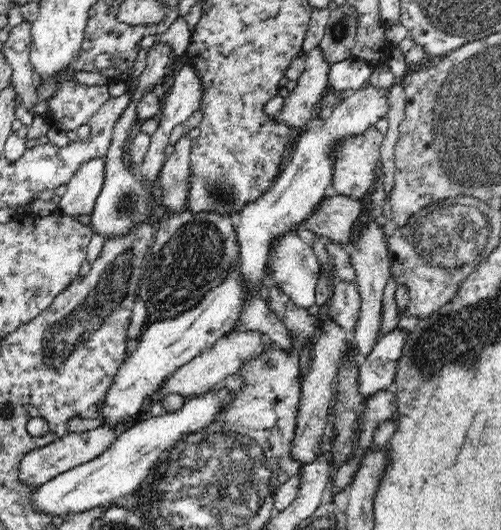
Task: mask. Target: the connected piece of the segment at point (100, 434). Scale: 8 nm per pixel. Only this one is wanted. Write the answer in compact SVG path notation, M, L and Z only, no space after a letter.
M125 425L112 429L112 427L99 427L81 433L68 433L58 440L28 451L20 461L17 475L22 484L28 486L40 486L52 477L58 476L61 472L66 472L76 465L84 464L84 461L95 459L100 453L103 453L118 435L126 430Z

